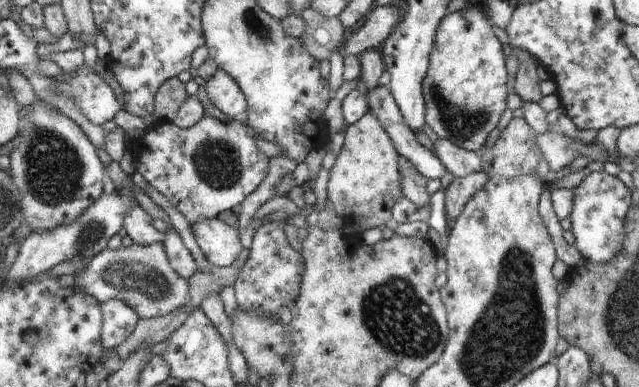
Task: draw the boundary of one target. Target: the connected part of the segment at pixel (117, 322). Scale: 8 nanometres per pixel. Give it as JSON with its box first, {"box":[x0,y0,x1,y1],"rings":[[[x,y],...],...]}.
{"box":[98,299,139,349],"rings":[[[109,299],[98,303],[102,312],[101,342],[104,349],[113,349],[127,339],[135,330],[139,317],[127,303],[119,299]]]}

